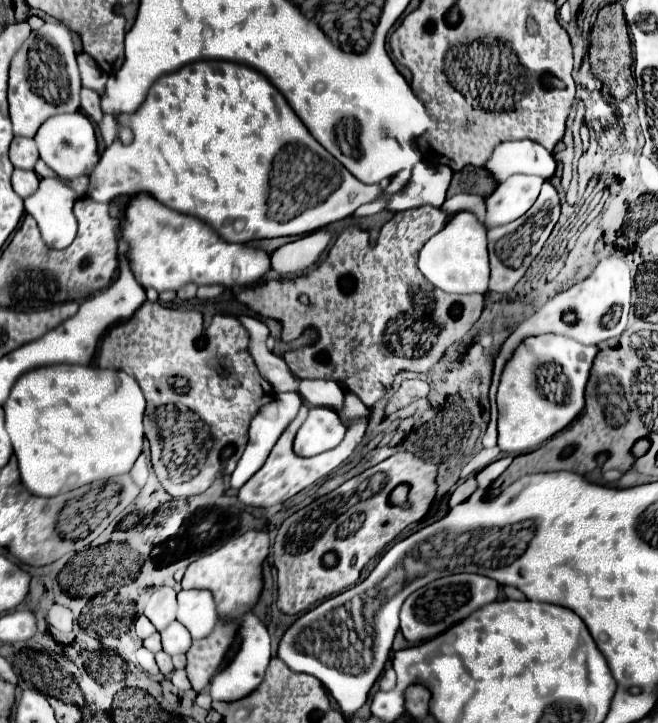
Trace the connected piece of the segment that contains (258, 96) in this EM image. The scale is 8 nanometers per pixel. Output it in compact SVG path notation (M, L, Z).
M195 61L171 75L163 75L149 89L147 101L135 113L117 117L117 121L131 127L135 139L127 147L115 141L103 151L99 165L91 173L87 195L95 201L111 201L117 195L149 191L169 209L211 225L229 243L313 233L353 215L359 205L381 195L379 185L359 183L313 139L263 73L241 63Z

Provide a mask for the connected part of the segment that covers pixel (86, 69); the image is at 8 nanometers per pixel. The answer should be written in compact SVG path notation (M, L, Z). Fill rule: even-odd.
M81 53L77 57L77 61L79 61L79 69L81 69L83 87L89 87L89 89L95 89L97 93L103 93L105 83L107 83L107 73L103 73L87 53Z

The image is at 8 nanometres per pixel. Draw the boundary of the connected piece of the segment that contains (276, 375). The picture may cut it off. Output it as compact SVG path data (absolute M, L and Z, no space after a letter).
M241 315L241 323L251 335L251 355L259 367L261 377L267 379L277 393L279 391L297 391L299 379L289 371L283 357L271 355L271 351L265 347L265 339L269 337L267 325L249 315Z

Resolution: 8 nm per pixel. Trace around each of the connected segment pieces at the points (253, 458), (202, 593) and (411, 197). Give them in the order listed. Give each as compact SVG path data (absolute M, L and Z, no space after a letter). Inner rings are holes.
M279 393L273 401L269 401L267 405L263 405L259 409L259 413L251 419L251 425L249 425L249 441L247 441L245 453L239 459L237 469L231 475L231 487L233 489L239 489L251 475L255 475L263 467L265 459L269 457L269 451L273 449L273 445L277 443L277 439L285 431L285 427L295 419L301 405L303 405L303 399L299 393Z
M191 589L177 593L177 621L183 623L193 639L207 637L219 621L217 607L211 591L205 589Z
M419 163L413 169L413 177L407 187L389 199L389 211L399 213L405 209L435 205L441 207L449 187L453 171L447 165L427 165Z

